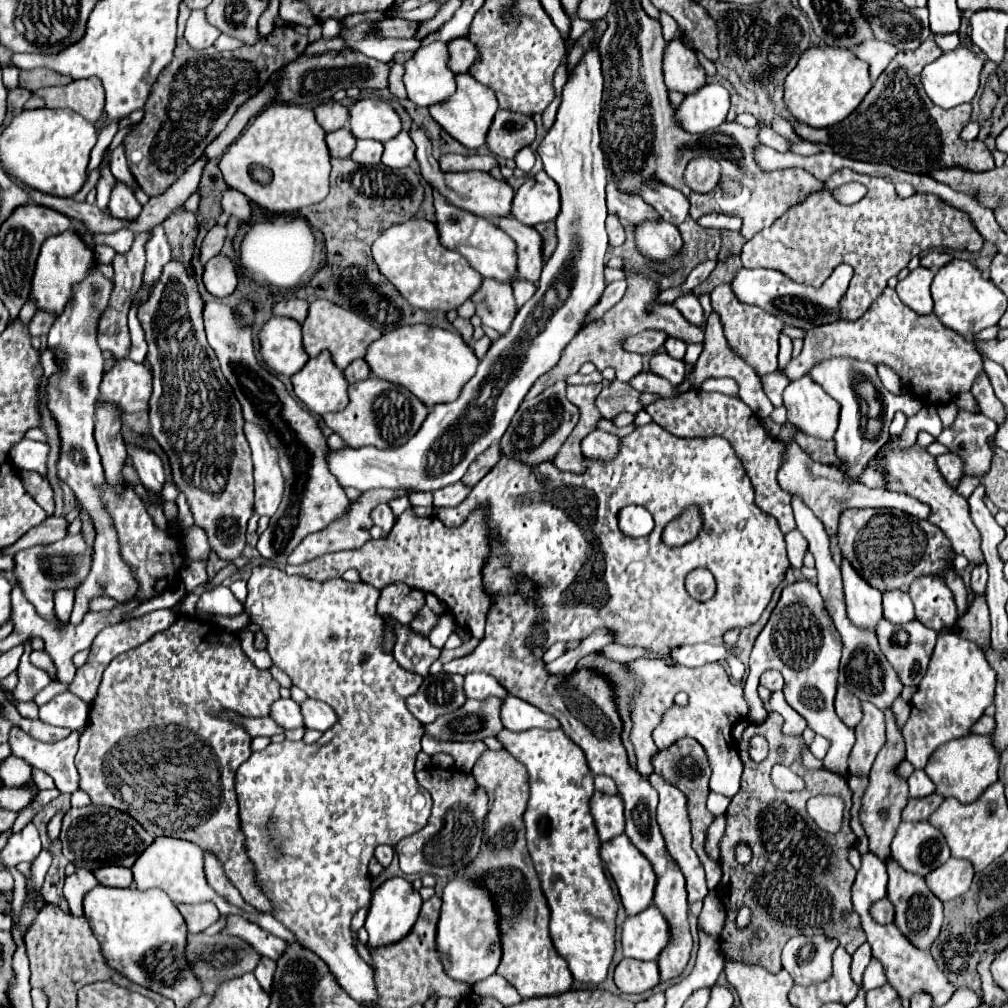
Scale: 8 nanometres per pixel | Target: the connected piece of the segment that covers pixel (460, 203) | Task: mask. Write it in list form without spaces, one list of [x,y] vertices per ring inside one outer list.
[[[416,127],[410,131],[410,137],[412,141],[416,143],[416,161],[420,163],[420,173],[424,175],[424,179],[436,187],[452,205],[460,207],[460,209],[466,209],[474,215],[480,215],[480,217],[486,217],[486,219],[500,219],[500,217],[512,217],[512,199],[514,199],[514,189],[504,183],[504,181],[498,181],[494,179],[492,175],[488,173],[482,173],[482,171],[468,171],[468,173],[448,173],[444,175],[440,169],[438,169],[438,163],[436,159],[432,157],[432,143],[430,139],[426,137],[426,131],[422,127]]]

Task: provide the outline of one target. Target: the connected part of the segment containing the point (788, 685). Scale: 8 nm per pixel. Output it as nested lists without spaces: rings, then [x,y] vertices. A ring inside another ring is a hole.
[[[804,579],[794,581],[782,589],[780,601],[774,607],[766,627],[758,635],[754,649],[750,653],[750,673],[744,685],[744,695],[750,703],[748,719],[752,723],[760,723],[758,711],[758,679],[764,671],[776,669],[784,675],[784,695],[790,707],[794,707],[806,721],[812,731],[832,741],[828,755],[824,757],[824,767],[834,773],[848,771],[848,755],[854,747],[854,729],[846,727],[836,711],[834,711],[834,695],[838,685],[838,665],[840,665],[840,635],[836,635],[836,627],[824,607],[822,595],[816,583]]]

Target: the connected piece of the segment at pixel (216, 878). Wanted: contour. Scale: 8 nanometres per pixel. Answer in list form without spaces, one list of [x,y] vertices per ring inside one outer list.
[[[204,851],[204,871],[206,871],[206,879],[208,879],[208,883],[210,883],[212,889],[216,889],[226,899],[232,899],[232,903],[236,903],[238,907],[244,907],[246,911],[256,911],[254,907],[248,907],[244,903],[244,899],[240,897],[240,893],[236,891],[236,887],[226,877],[220,859],[216,859],[216,855],[212,851]]]

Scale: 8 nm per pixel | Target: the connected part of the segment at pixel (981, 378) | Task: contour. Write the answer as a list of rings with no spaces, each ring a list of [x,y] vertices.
[[[980,373],[980,375],[976,377],[976,383],[974,383],[974,387],[972,387],[972,395],[974,395],[974,399],[978,401],[982,415],[994,419],[996,425],[1002,425],[1002,423],[1006,421],[1006,409],[1004,409],[1004,405],[996,399],[996,395],[994,395],[994,391],[992,391],[992,385],[990,385],[986,373]]]

